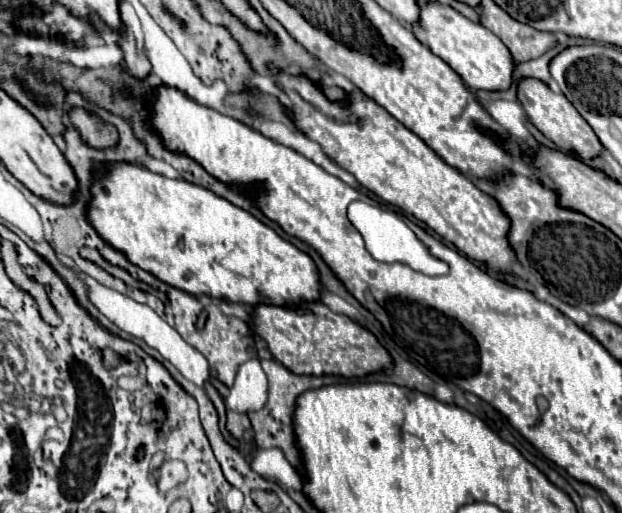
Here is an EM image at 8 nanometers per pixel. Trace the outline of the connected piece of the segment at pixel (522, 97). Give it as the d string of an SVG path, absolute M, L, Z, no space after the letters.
M527 77L521 79L517 85L517 99L523 105L529 121L547 137L551 139L559 149L563 151L575 151L581 159L591 159L601 153L601 143L589 123L577 113L577 109L567 101L563 93L555 93L547 83Z

